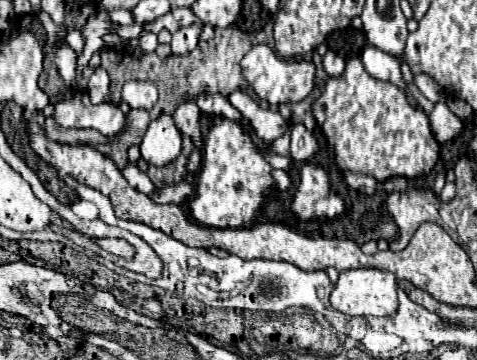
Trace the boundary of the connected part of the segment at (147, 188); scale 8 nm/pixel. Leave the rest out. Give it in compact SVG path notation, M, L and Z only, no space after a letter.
M127 164L127 168L123 170L123 176L127 178L127 182L129 182L133 188L137 188L139 192L143 192L143 194L147 194L147 196L151 196L151 194L157 192L157 188L155 188L155 184L149 180L149 176L143 174L135 164Z

